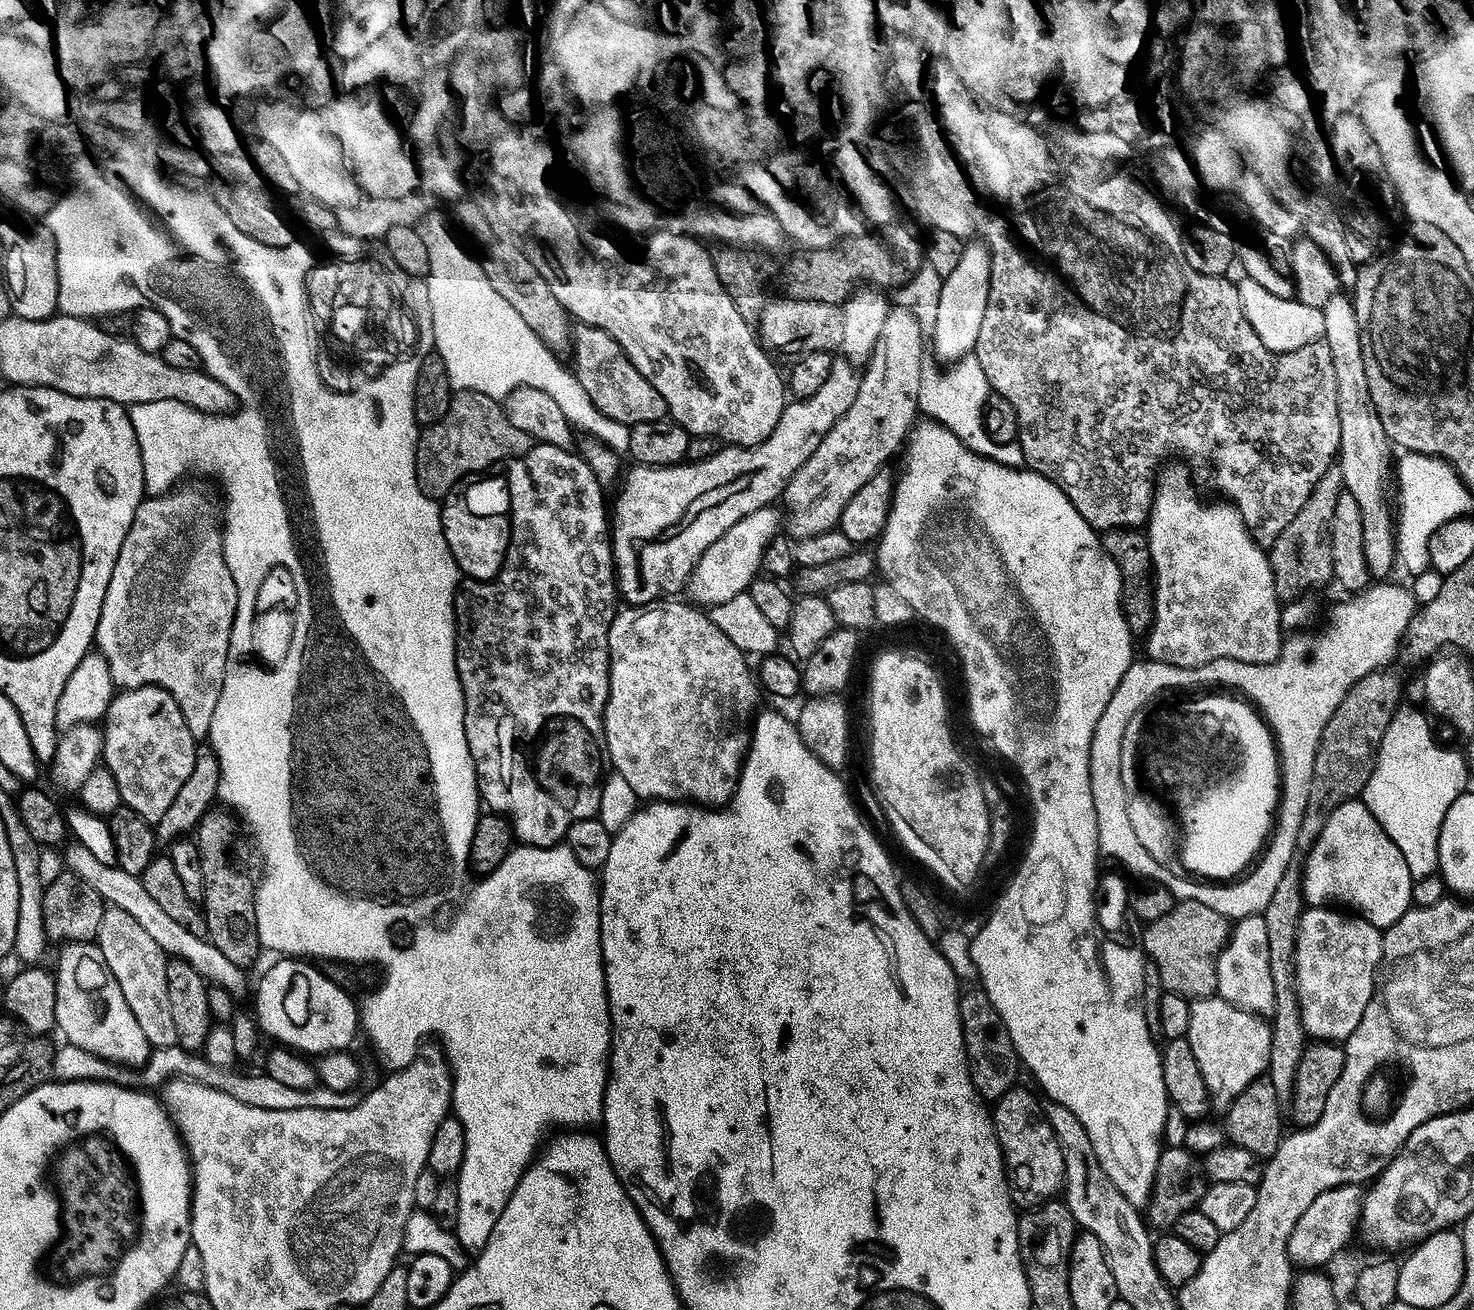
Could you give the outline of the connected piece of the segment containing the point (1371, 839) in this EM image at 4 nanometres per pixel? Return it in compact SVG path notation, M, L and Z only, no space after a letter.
M1363 799L1348 800L1334 809L1305 856L1308 857L1302 863L1302 887L1309 905L1324 906L1331 902L1347 906L1383 930L1398 922L1412 904L1410 866L1406 866L1402 850L1394 846Z

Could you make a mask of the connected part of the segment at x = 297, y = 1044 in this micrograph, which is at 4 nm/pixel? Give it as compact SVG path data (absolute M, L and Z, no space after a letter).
M280 958L276 965L265 974L260 980L260 985L256 988L256 1012L254 1011L254 1019L259 1027L259 1031L265 1036L273 1036L277 1045L293 1049L301 1054L311 1054L310 1052L316 1052L315 1054L323 1054L326 1052L338 1052L349 1047L348 1043L356 1036L356 1030L358 1032L358 1004L351 1000L347 996L345 989L341 985L335 984L329 976L324 975L323 971L319 967L315 968L315 963L305 962L300 958Z

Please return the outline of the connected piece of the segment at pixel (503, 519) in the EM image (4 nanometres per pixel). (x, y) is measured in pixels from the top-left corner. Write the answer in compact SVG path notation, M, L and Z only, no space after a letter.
M465 478L461 480L458 485L459 490L449 492L447 496L443 497L440 504L440 525L446 538L446 546L450 546L450 554L454 558L454 562L468 580L492 580L500 573L512 533L512 522L507 511L483 512L476 505L475 498L464 493L470 491L471 488L476 492L495 490L494 481L480 480L484 479Z

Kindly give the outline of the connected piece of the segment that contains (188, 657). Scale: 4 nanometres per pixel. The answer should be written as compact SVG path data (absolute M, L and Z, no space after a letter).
M187 484L141 500L122 550L118 550L110 586L106 586L94 644L100 656L106 658L117 689L156 684L166 690L178 702L190 734L200 742L207 737L210 722L214 722L214 710L226 678L230 634L236 619L236 587L224 561L217 501L215 504L202 489Z

